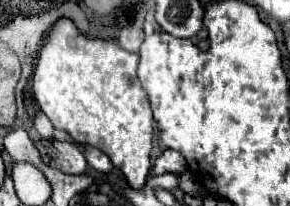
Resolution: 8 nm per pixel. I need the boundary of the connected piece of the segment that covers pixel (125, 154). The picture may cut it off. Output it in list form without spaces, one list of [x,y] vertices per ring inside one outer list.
[[[67,17],[55,21],[47,33],[47,39],[37,55],[33,71],[33,95],[41,111],[49,117],[55,129],[71,135],[73,141],[97,147],[103,151],[111,163],[123,171],[127,183],[135,189],[143,187],[147,173],[151,169],[151,143],[153,143],[153,115],[147,93],[137,77],[139,57],[127,53],[113,39],[89,39],[81,35],[75,23]]]

